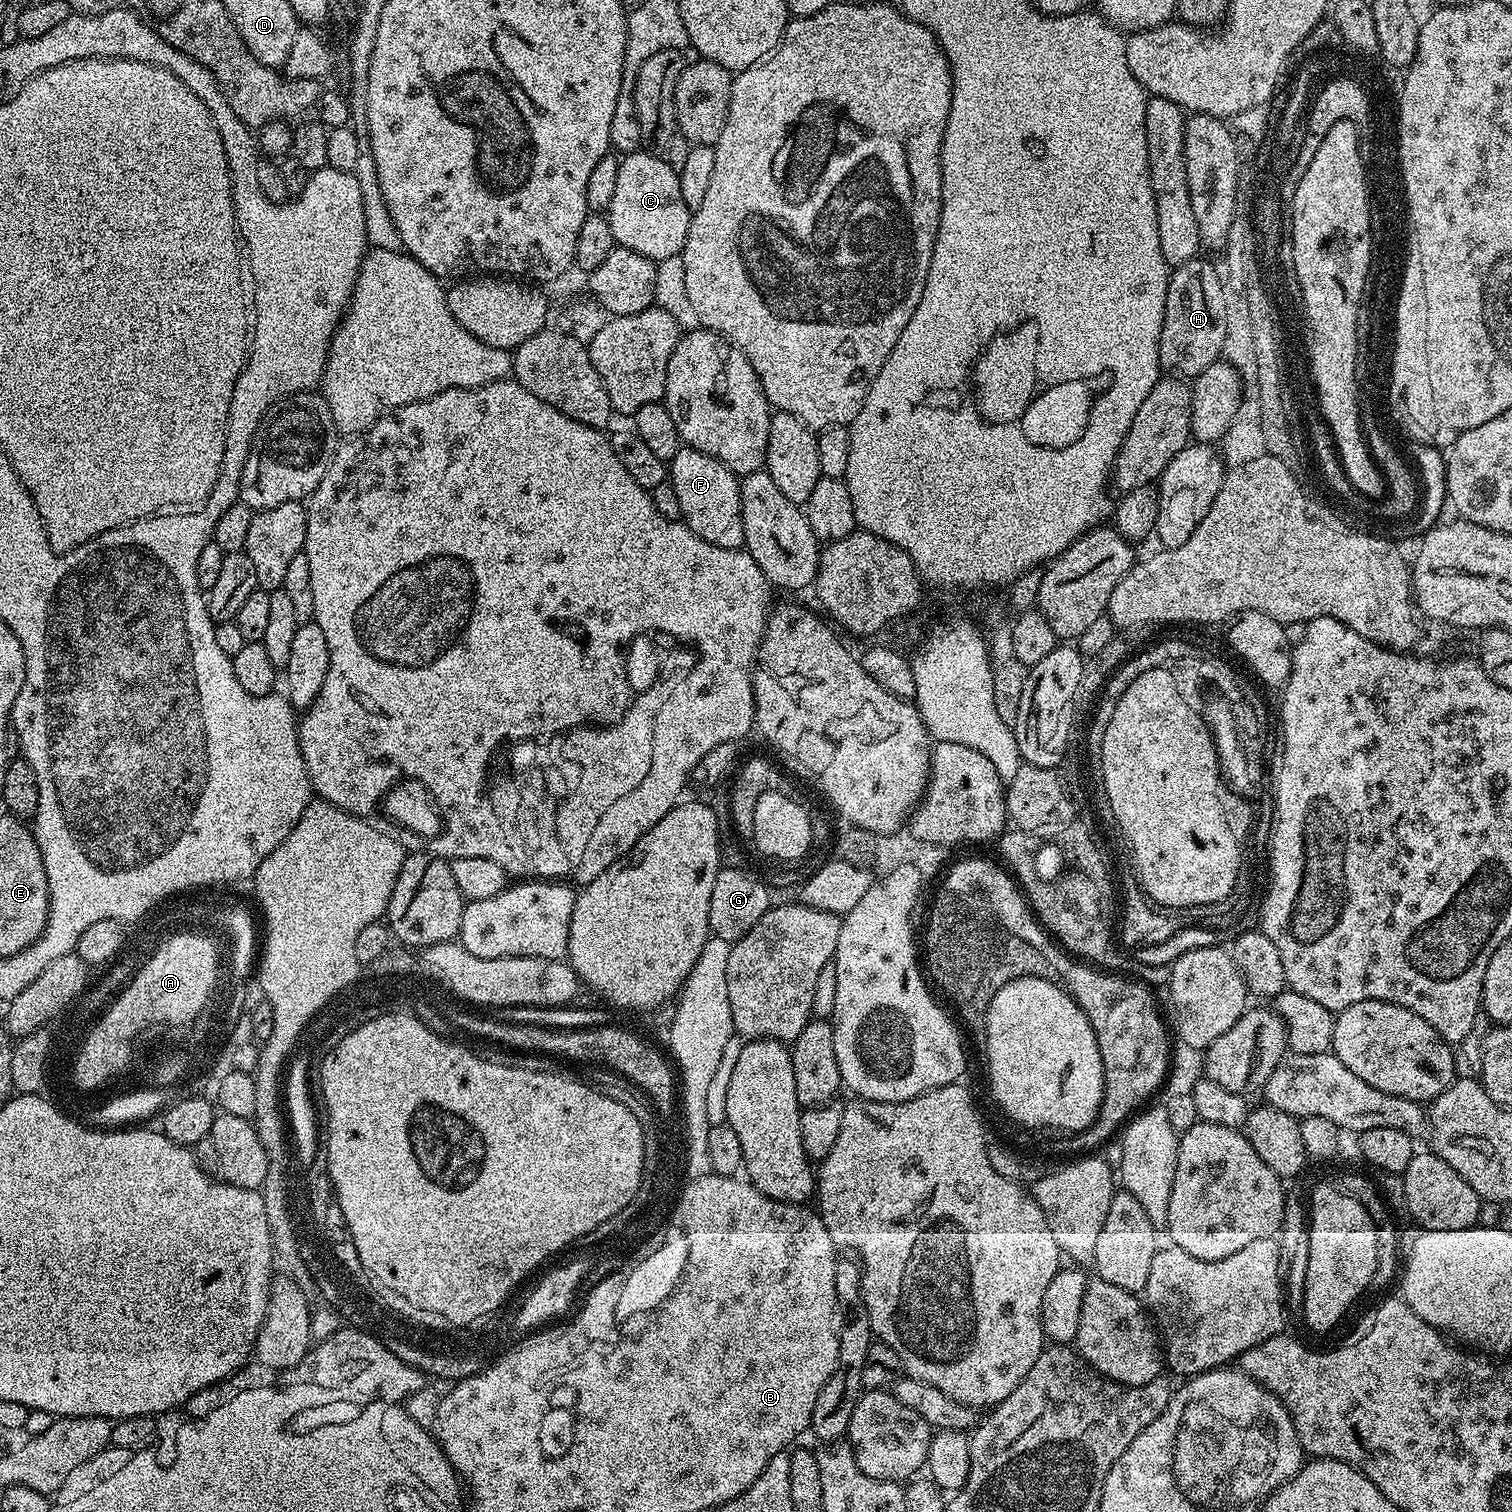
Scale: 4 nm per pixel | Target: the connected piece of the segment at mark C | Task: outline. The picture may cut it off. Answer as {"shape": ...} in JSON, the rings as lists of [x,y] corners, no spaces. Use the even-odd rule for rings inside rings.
{"shape":[[[648,150],[627,153],[620,160],[614,199],[610,201],[606,215],[619,247],[629,248],[657,262],[683,253],[692,221],[692,212],[686,202],[682,202],[678,173],[667,164],[663,155]]]}

